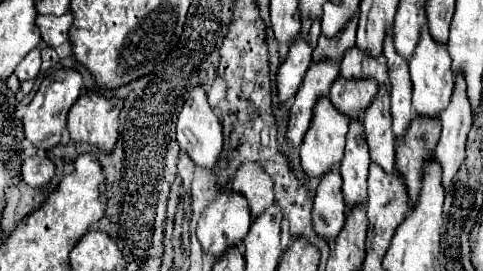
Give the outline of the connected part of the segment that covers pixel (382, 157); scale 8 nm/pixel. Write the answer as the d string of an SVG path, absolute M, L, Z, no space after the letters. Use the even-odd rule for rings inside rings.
M379 91L371 107L365 111L363 127L371 161L383 171L395 173L395 135L391 129L389 91Z

